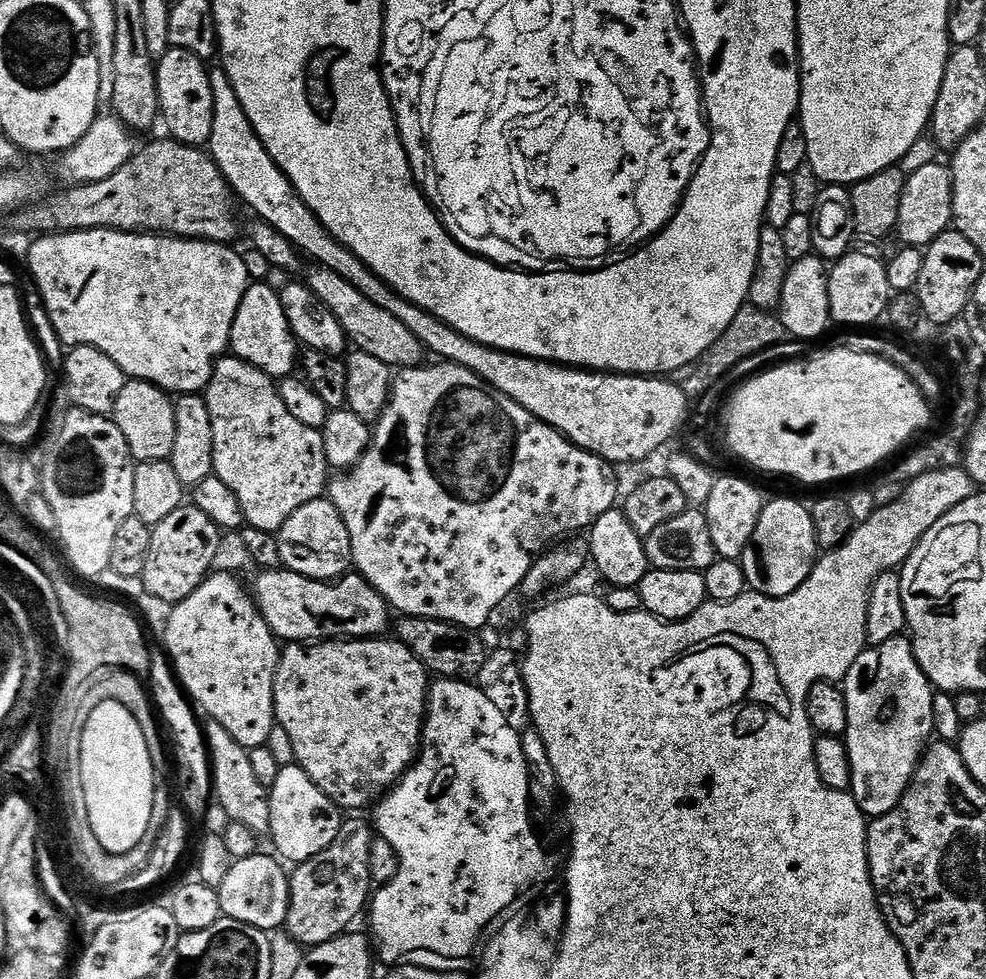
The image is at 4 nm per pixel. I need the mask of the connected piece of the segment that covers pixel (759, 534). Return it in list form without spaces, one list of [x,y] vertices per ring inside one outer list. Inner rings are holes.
[[[769,499],[762,510],[762,518],[758,518],[758,530],[754,530],[752,547],[747,548],[742,557],[751,591],[774,598],[794,594],[794,590],[810,578],[817,559],[811,511],[796,500]]]

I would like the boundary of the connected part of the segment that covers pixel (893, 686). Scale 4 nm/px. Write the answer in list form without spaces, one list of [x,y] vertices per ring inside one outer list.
[[[907,635],[890,638],[882,646],[865,647],[863,654],[850,666],[847,676],[842,681],[845,696],[848,731],[846,743],[850,754],[852,771],[851,794],[863,810],[865,817],[875,818],[890,814],[894,806],[906,794],[912,781],[912,775],[920,765],[920,757],[933,739],[932,697],[934,689],[928,682],[928,675],[920,669],[920,663],[912,649],[912,641]]]

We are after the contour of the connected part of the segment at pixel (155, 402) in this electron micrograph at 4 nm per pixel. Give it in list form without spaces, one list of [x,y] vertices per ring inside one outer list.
[[[129,379],[114,402],[111,419],[115,420],[126,446],[130,446],[132,459],[137,462],[158,462],[171,460],[174,450],[174,400],[157,384],[145,380]]]

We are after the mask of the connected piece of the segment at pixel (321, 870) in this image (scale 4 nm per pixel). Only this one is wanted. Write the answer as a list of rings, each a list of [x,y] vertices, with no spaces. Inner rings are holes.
[[[360,818],[348,819],[341,823],[338,838],[334,838],[322,854],[314,854],[314,858],[295,865],[290,872],[286,931],[308,950],[345,935],[355,925],[352,923],[365,915],[374,892],[370,872],[373,825],[369,821],[367,824],[364,820],[356,820]]]

